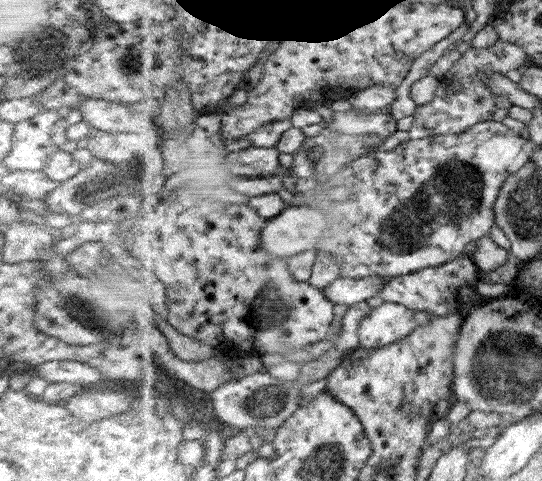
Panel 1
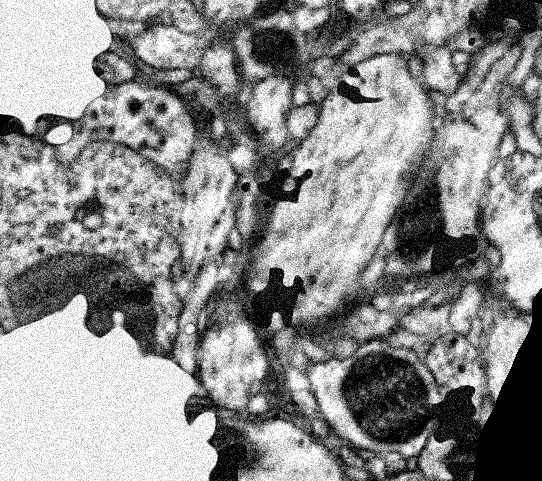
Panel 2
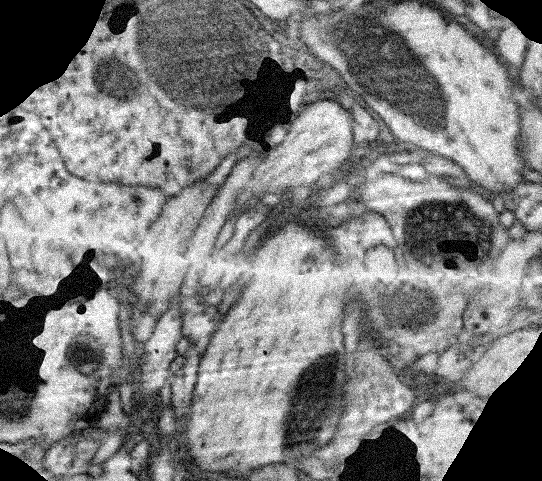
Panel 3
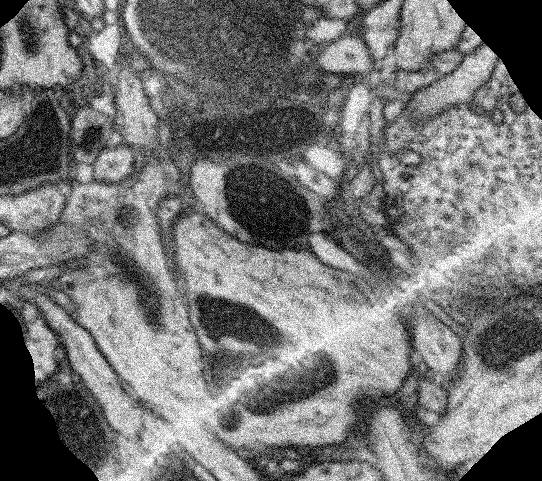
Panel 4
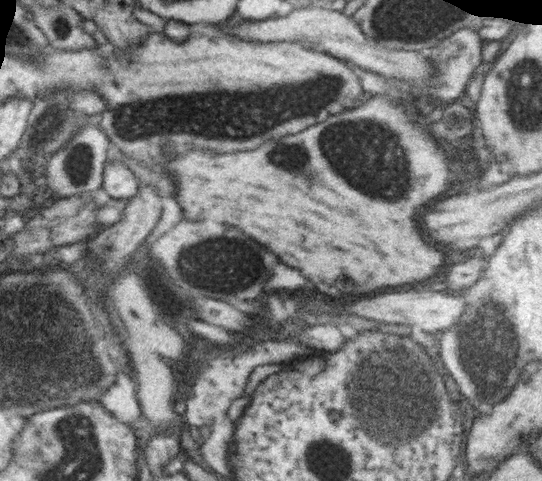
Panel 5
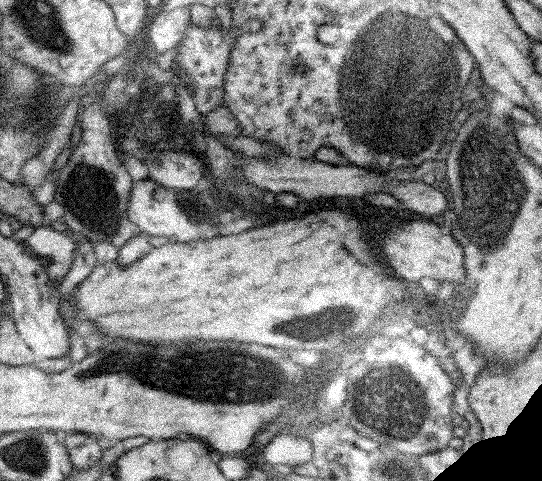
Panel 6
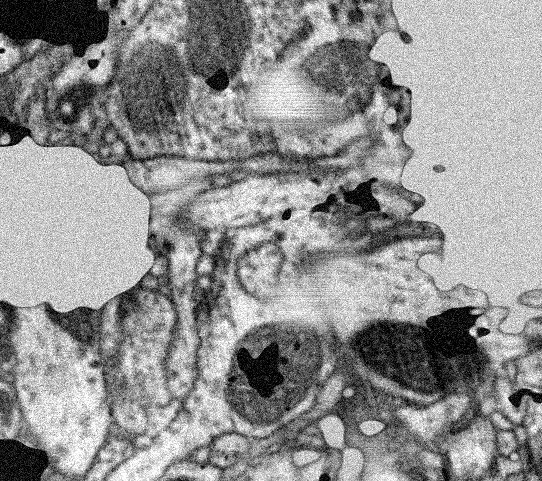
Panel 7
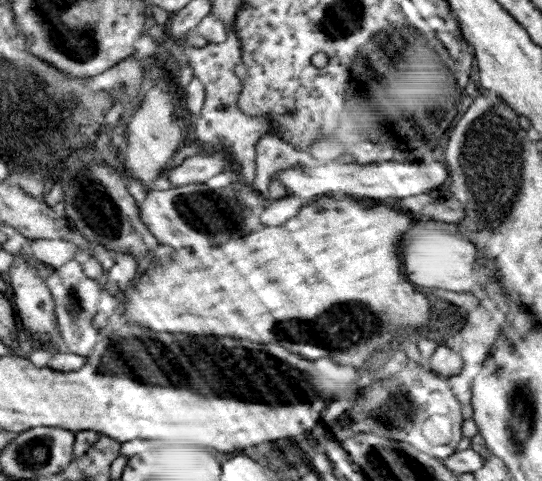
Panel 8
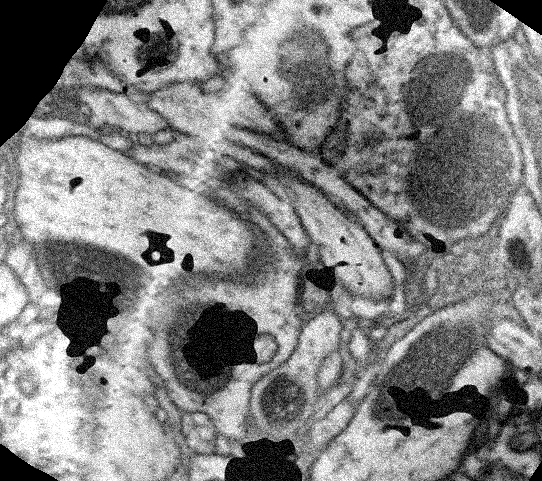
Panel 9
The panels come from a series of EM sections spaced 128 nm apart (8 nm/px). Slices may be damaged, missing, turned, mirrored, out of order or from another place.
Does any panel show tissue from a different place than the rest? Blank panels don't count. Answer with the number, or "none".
1

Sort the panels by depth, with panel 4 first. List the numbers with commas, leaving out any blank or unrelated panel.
4, 5, 8, 6, 2, 3, 9, 7

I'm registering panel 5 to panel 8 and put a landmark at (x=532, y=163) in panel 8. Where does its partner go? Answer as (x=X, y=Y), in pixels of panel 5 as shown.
(x=526, y=332)

